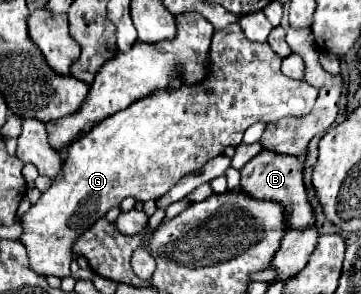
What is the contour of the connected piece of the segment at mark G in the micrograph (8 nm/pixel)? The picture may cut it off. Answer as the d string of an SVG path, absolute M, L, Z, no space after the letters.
M231 24L225 30L213 34L209 46L209 70L197 84L181 84L179 88L155 90L149 96L135 100L125 110L105 118L91 132L77 138L69 148L63 164L63 176L41 194L37 204L23 214L23 232L17 238L29 256L29 268L39 276L71 276L69 264L73 260L71 244L99 218L107 214L115 204L133 196L137 200L157 200L169 192L185 174L197 172L215 156L221 156L227 146L239 146L243 132L255 122L275 122L283 116L303 118L313 110L317 90L303 80L293 80L281 74L281 58L269 44L251 42L245 38L239 24Z

